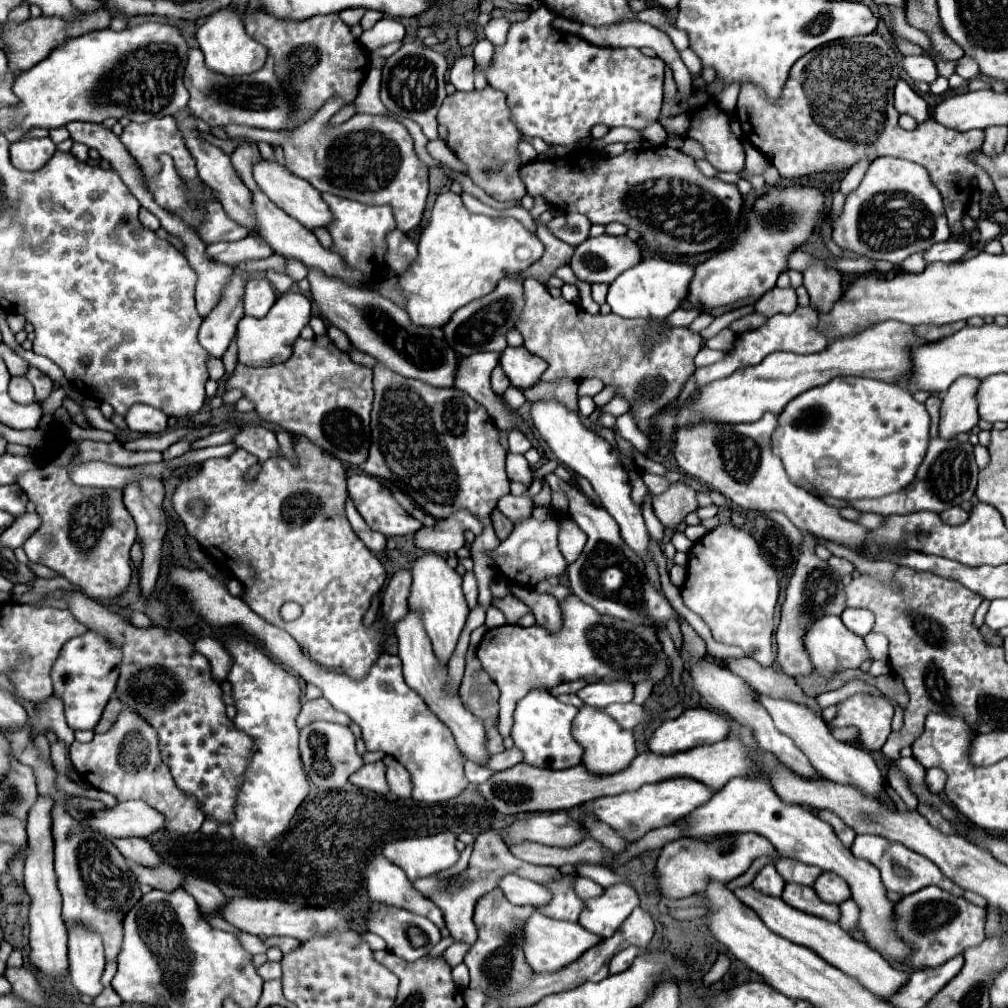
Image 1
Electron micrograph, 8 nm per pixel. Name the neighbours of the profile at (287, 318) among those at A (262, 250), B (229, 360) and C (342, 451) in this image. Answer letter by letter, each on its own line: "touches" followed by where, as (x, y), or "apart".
A: apart
B: touches (236, 350)
C: touches (273, 364)

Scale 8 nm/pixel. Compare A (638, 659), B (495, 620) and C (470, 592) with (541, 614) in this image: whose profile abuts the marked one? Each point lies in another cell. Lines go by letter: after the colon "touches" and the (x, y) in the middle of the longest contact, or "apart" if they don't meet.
A: touches (547, 629)
B: apart
C: apart

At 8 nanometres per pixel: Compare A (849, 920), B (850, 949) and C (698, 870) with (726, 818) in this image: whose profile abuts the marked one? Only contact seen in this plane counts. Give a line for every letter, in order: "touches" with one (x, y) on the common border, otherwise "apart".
A: touches (859, 909)
B: touches (876, 950)
C: touches (755, 833)

